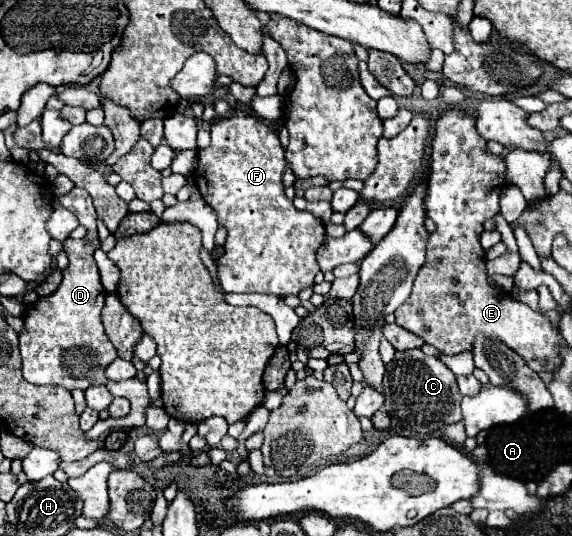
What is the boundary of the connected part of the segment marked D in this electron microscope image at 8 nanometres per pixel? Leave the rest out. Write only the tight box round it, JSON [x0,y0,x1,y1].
[20,239,118,391]

